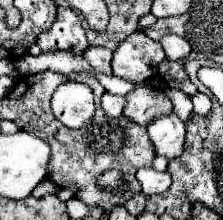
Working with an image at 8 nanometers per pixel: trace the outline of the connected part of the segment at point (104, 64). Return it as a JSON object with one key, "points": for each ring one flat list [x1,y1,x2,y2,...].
{"points":[[89,47,85,53,87,61,91,63,91,67,99,73,111,73,111,59,113,59,113,51,105,49,105,47]]}

